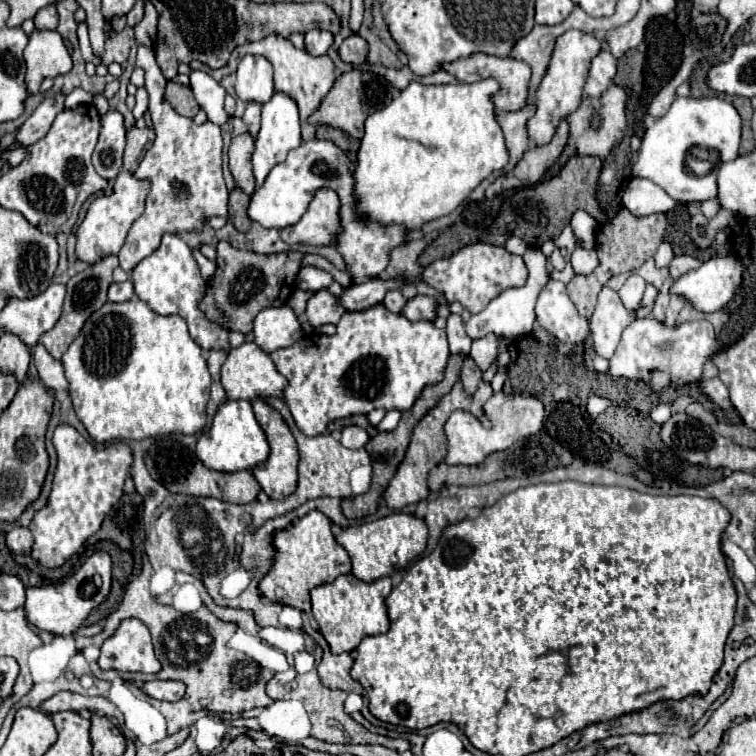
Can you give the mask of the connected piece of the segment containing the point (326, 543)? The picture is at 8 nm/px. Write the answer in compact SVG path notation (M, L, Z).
M309 511L303 519L293 521L289 527L273 531L271 545L275 549L273 567L259 581L259 593L269 601L297 607L307 615L311 615L309 591L313 587L333 581L337 575L351 573L351 559L347 551L337 545L331 533L331 519L321 511Z

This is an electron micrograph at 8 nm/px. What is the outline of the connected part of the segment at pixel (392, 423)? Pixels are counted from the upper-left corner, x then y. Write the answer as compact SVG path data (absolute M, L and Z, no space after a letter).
M391 409L391 411L387 411L385 419L377 425L377 429L379 429L379 431L391 431L391 429L395 429L397 423L399 423L399 415L401 415L399 409Z

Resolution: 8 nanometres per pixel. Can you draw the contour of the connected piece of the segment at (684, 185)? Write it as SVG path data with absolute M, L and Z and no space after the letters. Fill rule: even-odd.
M677 97L661 119L643 135L633 175L657 181L669 197L679 203L707 201L717 197L717 171L723 161L739 155L741 117L731 103L721 97ZM691 149L691 155L689 155Z

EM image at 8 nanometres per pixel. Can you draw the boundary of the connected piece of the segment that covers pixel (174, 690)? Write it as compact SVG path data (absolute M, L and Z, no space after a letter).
M145 681L141 687L143 693L161 699L161 701L179 701L185 695L185 685L181 681Z

